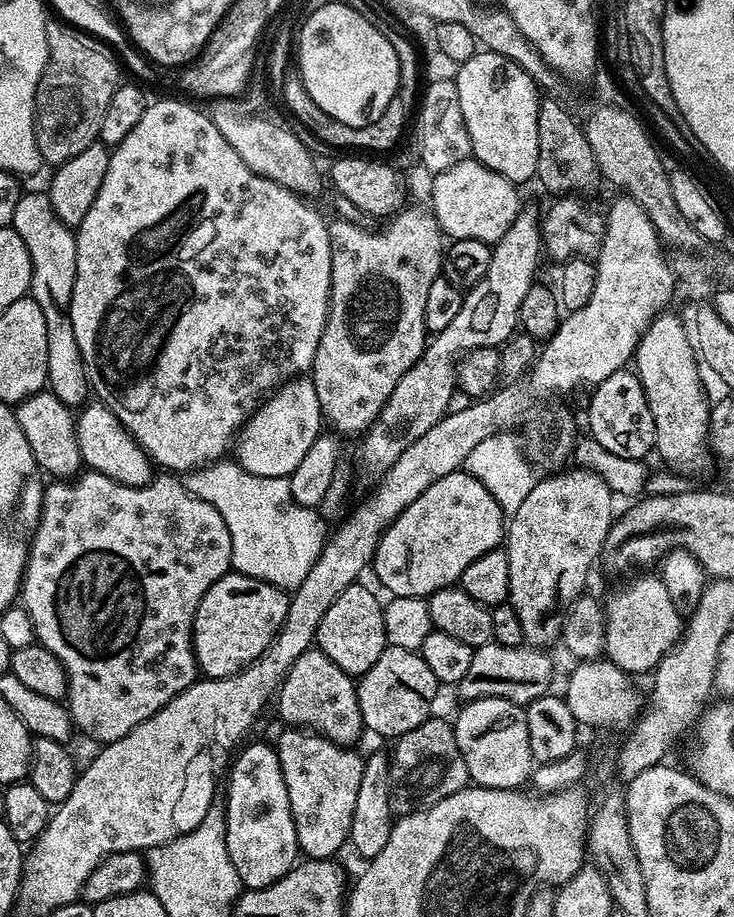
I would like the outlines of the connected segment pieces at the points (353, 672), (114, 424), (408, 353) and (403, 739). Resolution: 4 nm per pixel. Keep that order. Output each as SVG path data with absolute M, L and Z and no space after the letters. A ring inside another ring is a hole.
M360 582L351 584L346 590L342 590L342 594L338 594L338 598L334 598L334 602L326 610L326 614L318 626L315 638L315 643L320 651L328 655L343 672L353 678L359 678L366 670L370 670L370 666L374 666L374 662L378 662L382 650L388 644L381 601L376 601L375 594L370 589L363 588L362 585L363 583Z
M99 402L91 403L85 403L76 416L76 437L81 461L91 471L106 474L106 478L114 478L114 482L122 482L135 488L150 483L154 475L152 459L106 405Z
M427 207L399 209L387 221L384 232L363 228L352 220L336 220L328 224L330 238L330 298L328 317L322 330L320 345L314 354L310 378L318 390L320 414L340 432L363 434L378 418L382 406L394 394L394 386L418 362L424 352L426 329L426 294L430 282L441 275L446 240L440 224Z
M430 718L426 722L414 726L414 730L399 736L393 744L396 745L390 748L390 759L388 761L390 766L390 802L392 803L392 811L397 817L409 816L412 812L419 812L421 808L428 808L434 802L469 787L470 781L466 762L462 758L462 750L458 750L456 729L449 721L447 724L444 720Z

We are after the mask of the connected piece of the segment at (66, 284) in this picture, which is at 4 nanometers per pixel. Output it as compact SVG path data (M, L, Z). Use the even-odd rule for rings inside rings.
M25 191L14 206L10 227L26 242L32 267L32 286L30 295L38 306L42 306L42 318L46 318L46 366L48 367L47 387L62 403L76 406L85 399L86 365L80 356L76 339L72 333L72 323L68 317L70 298L74 290L74 278L78 266L76 233L67 224L63 224L50 206L47 191ZM81 399L81 400L80 400ZM80 400L80 401L79 401ZM77 403L77 404L76 404Z

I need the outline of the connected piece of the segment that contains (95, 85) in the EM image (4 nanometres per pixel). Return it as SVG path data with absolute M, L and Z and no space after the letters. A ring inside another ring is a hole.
M50 22L46 26L46 46L48 61L36 87L36 141L41 161L55 166L99 141L102 114L106 114L106 106L122 77L117 57L95 36L67 22Z

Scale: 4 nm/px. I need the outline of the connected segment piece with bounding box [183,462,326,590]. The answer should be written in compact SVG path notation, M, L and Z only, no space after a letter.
M217 462L194 468L183 477L186 490L210 502L230 530L232 568L270 582L275 588L294 590L304 581L324 548L326 531L320 512L301 508L292 498L292 485L282 476L250 474L239 463Z

